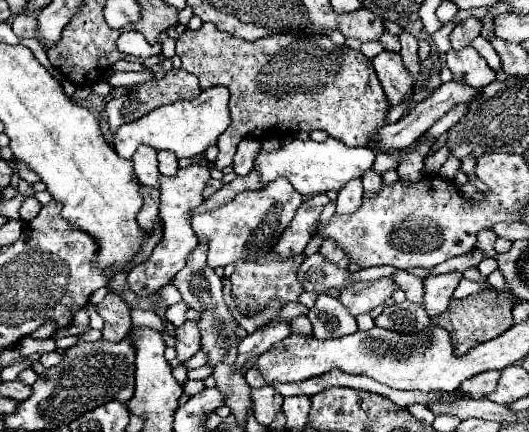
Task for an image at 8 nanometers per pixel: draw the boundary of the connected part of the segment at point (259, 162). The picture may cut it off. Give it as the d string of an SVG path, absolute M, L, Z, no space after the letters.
M328 138L326 142L314 142L314 140L288 140L282 144L276 152L258 152L256 156L256 168L260 170L260 176L264 184L284 176L300 194L312 196L328 190L340 190L346 182L360 178L364 172L368 172L374 164L374 152L368 148L350 148L340 140Z

